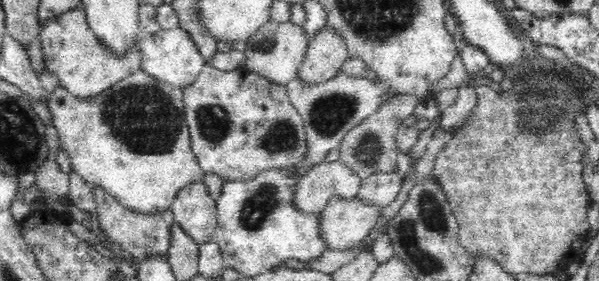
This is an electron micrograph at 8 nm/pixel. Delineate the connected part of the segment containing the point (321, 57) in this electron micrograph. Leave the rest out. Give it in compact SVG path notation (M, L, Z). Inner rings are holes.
M326 22L309 38L298 75L311 83L324 81L342 68L348 56L344 34Z

